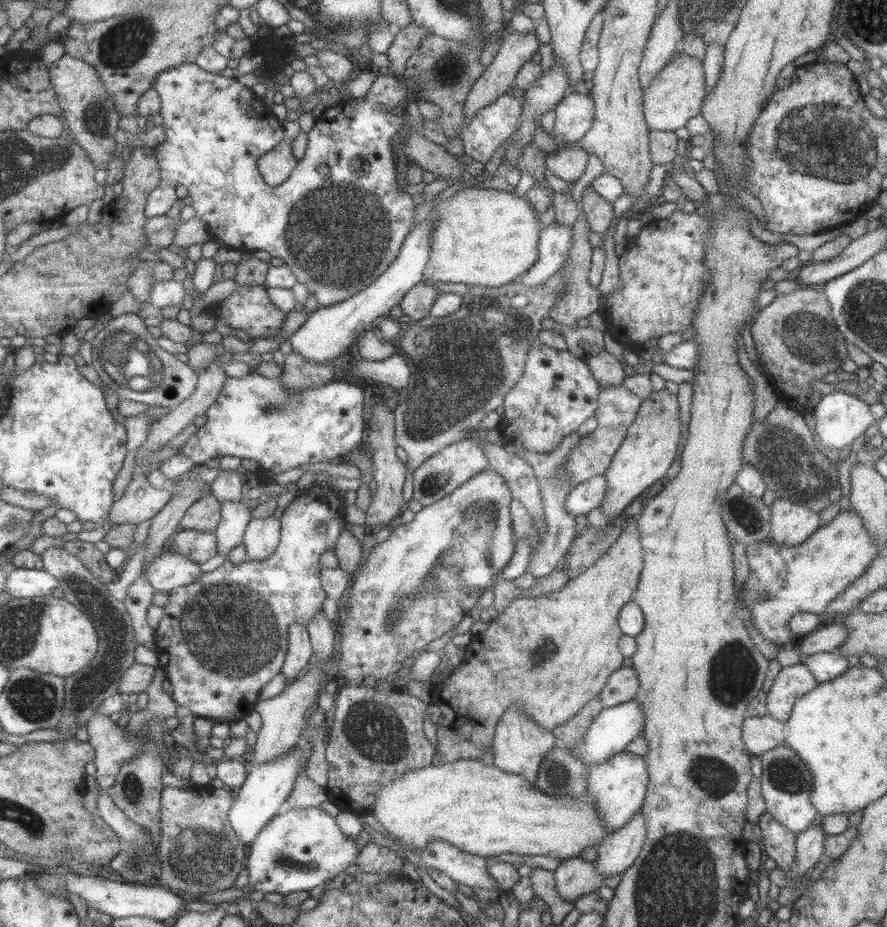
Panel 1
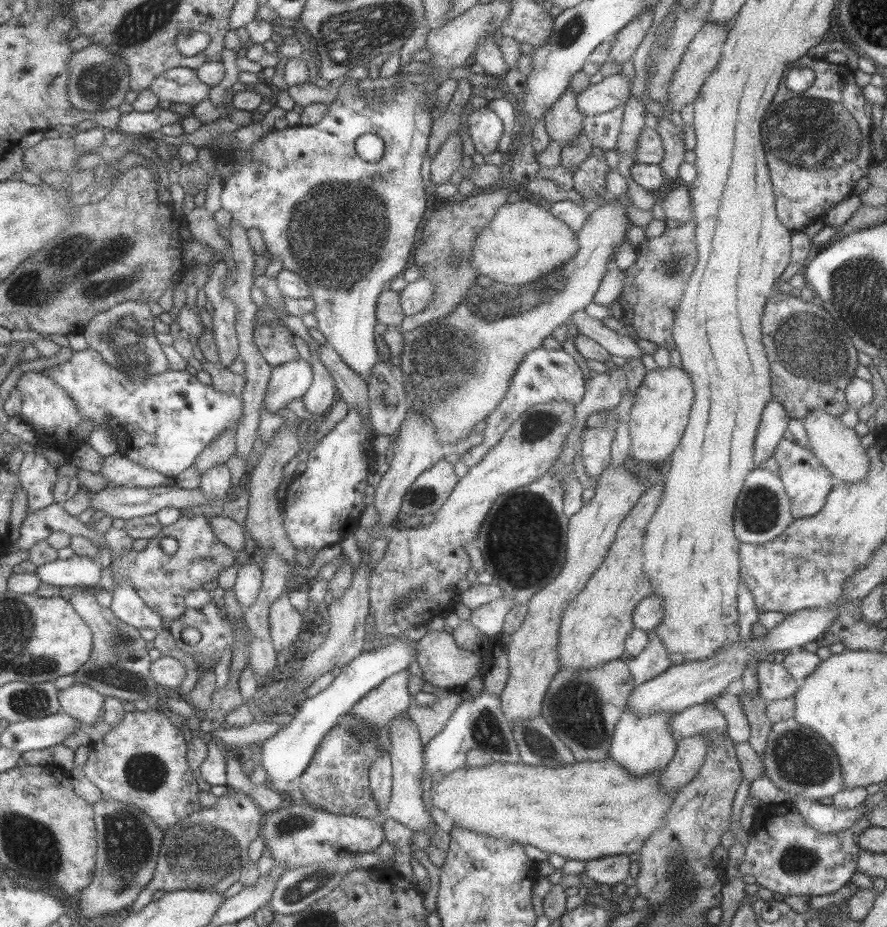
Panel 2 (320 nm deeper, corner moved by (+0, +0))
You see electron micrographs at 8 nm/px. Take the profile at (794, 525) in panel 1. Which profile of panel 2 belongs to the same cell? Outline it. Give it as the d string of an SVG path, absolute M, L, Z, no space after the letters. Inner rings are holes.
M787 430L777 443L772 457L776 460L777 473L790 500L791 516L794 519L813 516L825 504L827 493L836 488L834 476Z

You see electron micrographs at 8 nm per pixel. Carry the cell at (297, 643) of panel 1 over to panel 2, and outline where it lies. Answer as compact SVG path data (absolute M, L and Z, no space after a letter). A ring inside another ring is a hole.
M287 593L279 595L268 608L268 625L272 645L276 651L293 651L297 634L308 626L302 614L291 606Z

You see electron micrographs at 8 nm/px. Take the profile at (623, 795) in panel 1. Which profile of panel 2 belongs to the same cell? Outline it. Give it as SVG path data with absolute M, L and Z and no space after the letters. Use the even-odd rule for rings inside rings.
M624 709L614 726L607 758L617 762L617 765L621 765L621 770L625 768L625 772L629 772L631 776L649 776L651 772L663 771L676 750L675 739L670 729L671 717L671 713L636 715Z

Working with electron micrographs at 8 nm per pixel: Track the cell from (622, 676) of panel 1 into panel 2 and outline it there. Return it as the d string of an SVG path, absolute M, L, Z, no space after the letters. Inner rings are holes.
M654 629L645 631L645 634L647 637L645 648L634 656L633 660L629 660L628 656L625 657L629 672L637 685L651 680L672 665L668 652Z

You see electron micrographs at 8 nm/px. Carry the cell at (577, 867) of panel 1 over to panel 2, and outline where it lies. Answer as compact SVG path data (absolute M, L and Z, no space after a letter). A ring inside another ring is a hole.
M626 854L609 855L586 861L583 872L596 884L606 888L623 886L624 879L629 875L629 858Z

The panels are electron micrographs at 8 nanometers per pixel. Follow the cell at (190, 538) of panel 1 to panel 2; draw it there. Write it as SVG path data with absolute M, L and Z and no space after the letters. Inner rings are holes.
M180 515L180 517L147 541L147 547L141 552L130 550L123 556L113 557L110 561L111 580L113 584L126 580L130 582L137 596L157 613L163 621L173 621L183 614L185 609L183 596L191 590L199 590L205 582L215 580L219 573L236 562L236 552L231 551L214 535L208 518L202 515ZM161 538L174 538L177 550L169 556L158 546Z

